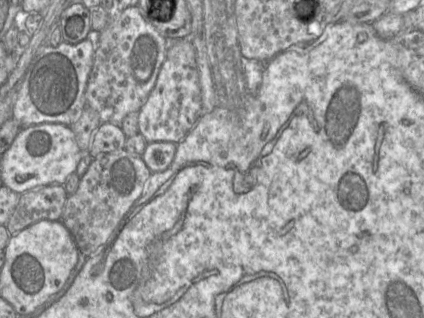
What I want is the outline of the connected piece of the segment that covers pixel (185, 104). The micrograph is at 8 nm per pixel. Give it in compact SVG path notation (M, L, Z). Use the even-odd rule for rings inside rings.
M190 39L169 41L166 58L155 86L138 111L138 129L147 143L168 141L179 143L202 115L202 93L196 52Z

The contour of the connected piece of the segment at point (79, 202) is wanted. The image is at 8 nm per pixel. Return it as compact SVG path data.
M125 149L93 158L88 170L80 180L77 191L67 197L61 222L72 235L79 251L87 258L95 254L114 235L122 220L144 193L152 171L140 156L134 156Z

